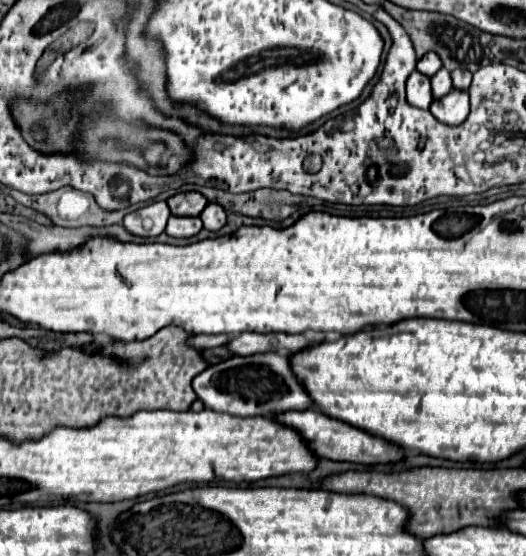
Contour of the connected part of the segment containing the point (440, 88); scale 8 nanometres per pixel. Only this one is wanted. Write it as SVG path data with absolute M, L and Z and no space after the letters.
M440 69L434 77L432 77L432 93L434 93L434 99L440 99L444 97L446 93L452 91L452 79L450 79L450 73L446 69Z

